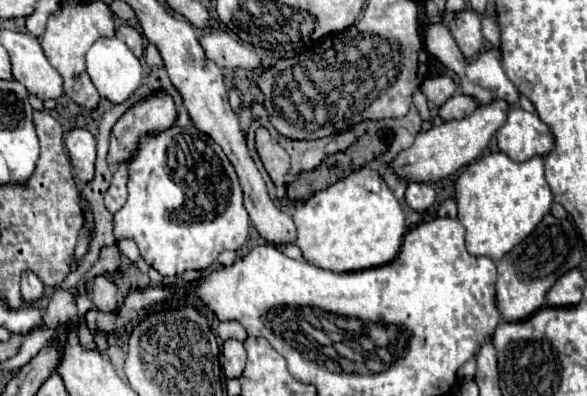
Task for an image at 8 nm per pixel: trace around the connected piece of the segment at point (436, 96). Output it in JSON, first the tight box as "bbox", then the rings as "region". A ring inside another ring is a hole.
{"bbox":[421,75,457,105],"region":[[[437,75],[425,79],[421,89],[429,101],[433,101],[435,105],[443,105],[457,91],[457,83],[447,75]]]}

